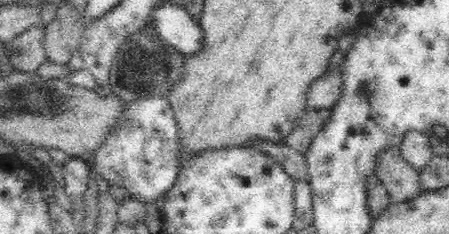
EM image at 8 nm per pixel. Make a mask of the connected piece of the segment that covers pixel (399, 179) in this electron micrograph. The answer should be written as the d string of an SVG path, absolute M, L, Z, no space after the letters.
M386 147L378 155L376 177L386 185L392 203L404 203L422 195L420 171L416 171L398 147Z

